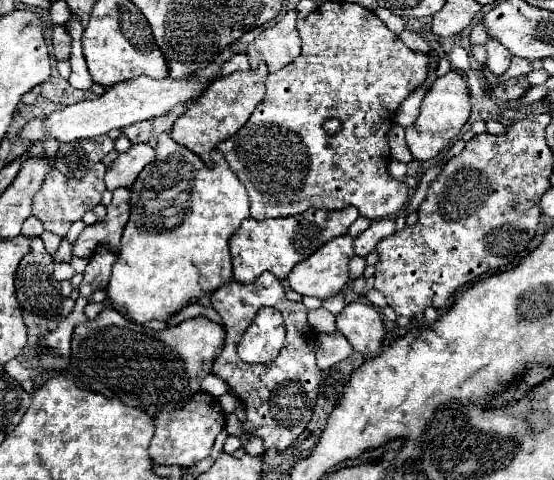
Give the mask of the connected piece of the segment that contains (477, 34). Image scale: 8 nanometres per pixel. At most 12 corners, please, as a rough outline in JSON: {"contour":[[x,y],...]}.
{"contour":[[479,22],[470,34],[470,43],[484,45],[488,40],[485,27]]}

